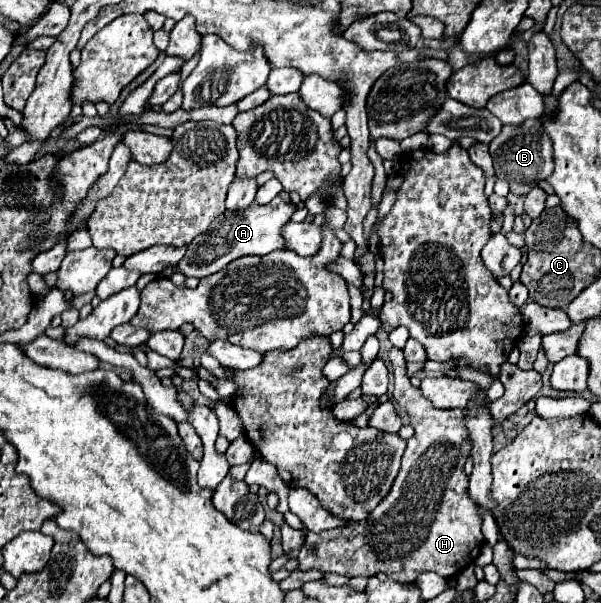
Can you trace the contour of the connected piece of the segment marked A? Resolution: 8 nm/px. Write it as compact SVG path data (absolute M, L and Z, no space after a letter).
M279 196L273 198L269 204L249 204L241 212L225 212L219 218L215 218L205 234L199 234L193 238L193 242L187 244L187 254L179 262L179 272L185 276L205 278L219 270L223 270L229 262L235 258L247 256L247 254L269 254L273 250L285 250L285 240L281 236L283 226L291 220L293 212L297 210L295 204L281 200Z

